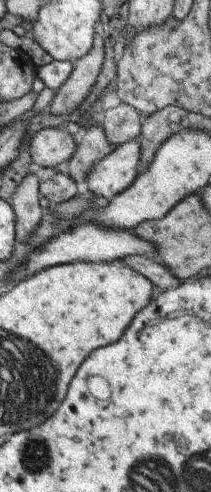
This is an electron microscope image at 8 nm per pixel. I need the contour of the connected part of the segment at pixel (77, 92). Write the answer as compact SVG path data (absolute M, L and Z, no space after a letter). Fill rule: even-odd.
M98 30L91 50L77 60L71 76L55 91L49 107L51 114L70 114L86 100L99 76L103 57L104 40Z

